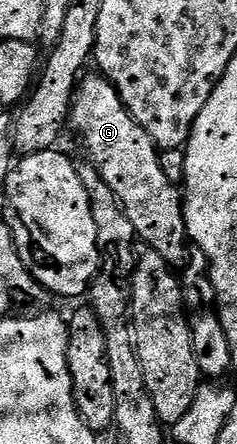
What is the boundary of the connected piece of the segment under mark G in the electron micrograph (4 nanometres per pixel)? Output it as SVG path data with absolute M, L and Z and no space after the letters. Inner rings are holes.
M88 72L79 79L72 99L71 129L80 133L88 149L91 165L106 180L110 192L120 201L137 239L154 248L170 264L185 261L190 239L184 219L184 200L177 183L166 180L160 150L150 136L132 119L112 83L99 72Z

